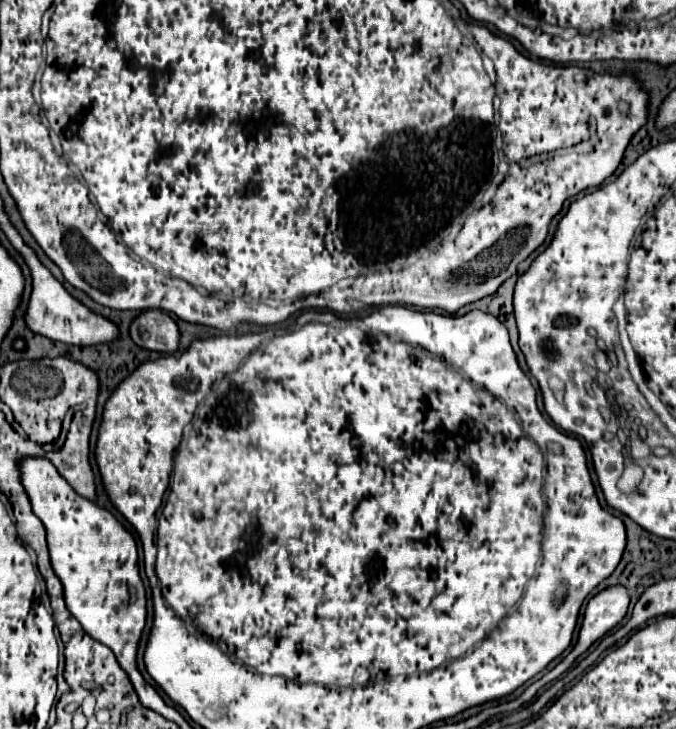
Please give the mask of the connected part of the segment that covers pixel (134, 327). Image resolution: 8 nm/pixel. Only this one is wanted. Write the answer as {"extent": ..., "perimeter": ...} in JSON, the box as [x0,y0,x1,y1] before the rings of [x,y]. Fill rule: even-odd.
{"extent":[129,311,179,353],"perimeter":[[[143,311],[129,325],[129,337],[143,349],[173,353],[179,347],[177,323],[163,311]]]}

